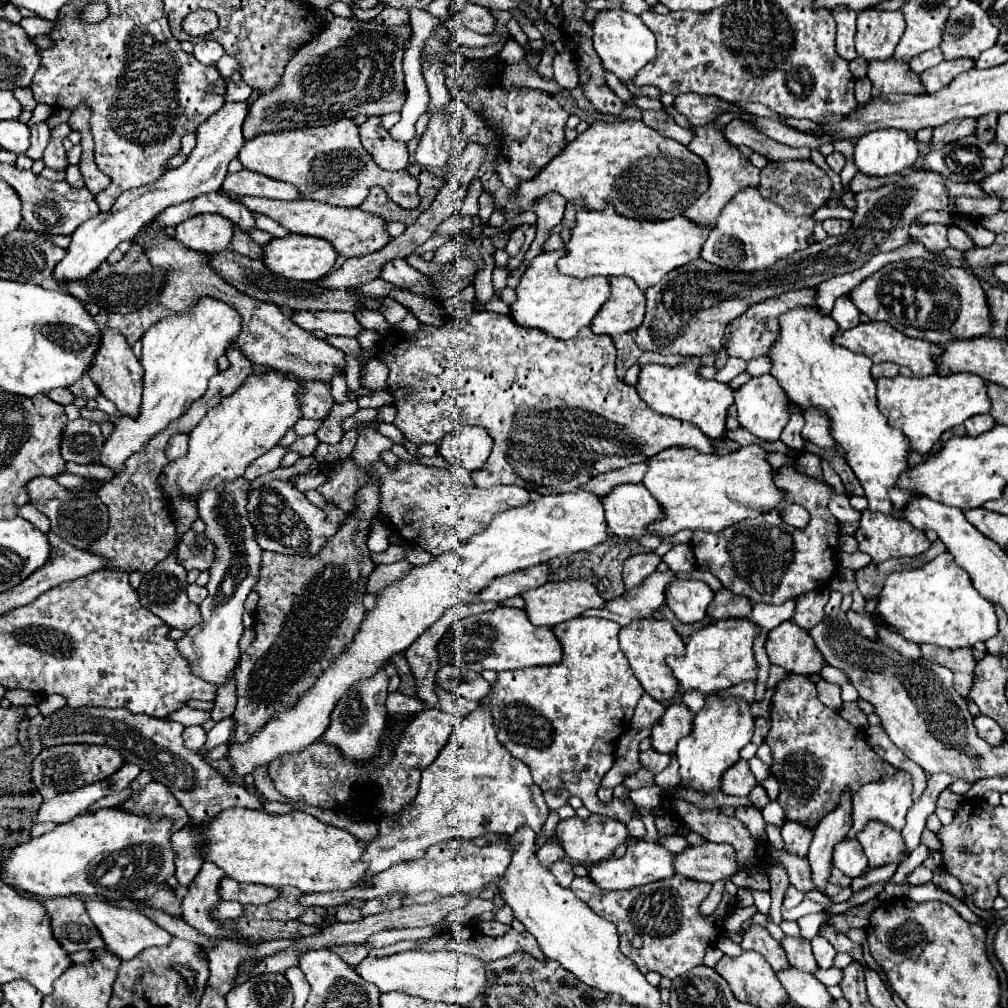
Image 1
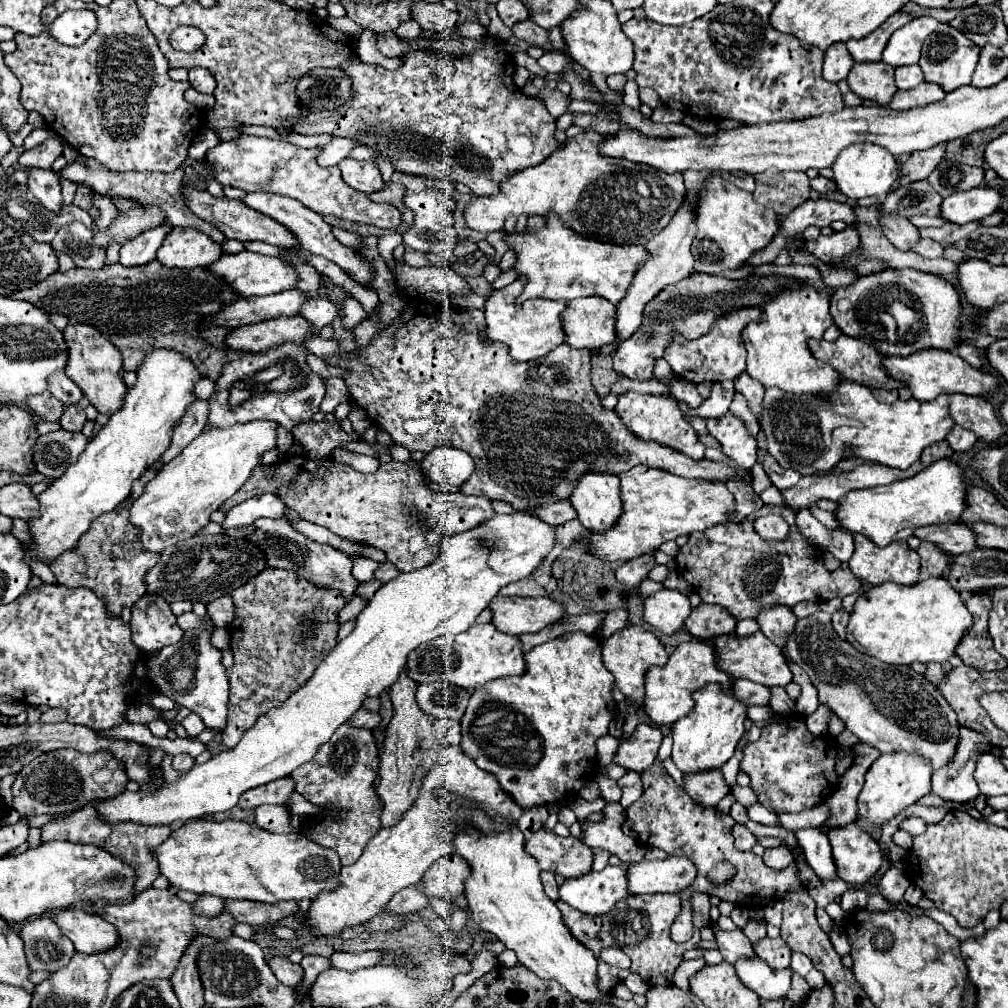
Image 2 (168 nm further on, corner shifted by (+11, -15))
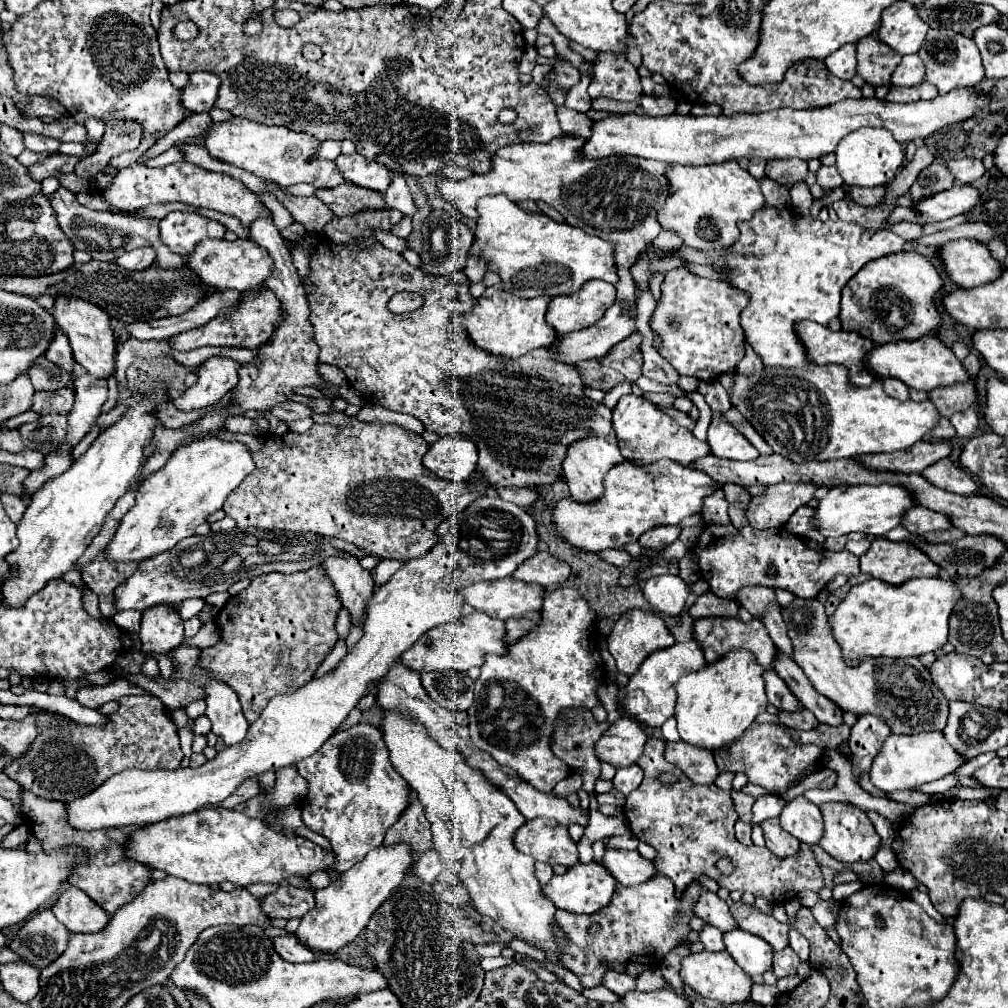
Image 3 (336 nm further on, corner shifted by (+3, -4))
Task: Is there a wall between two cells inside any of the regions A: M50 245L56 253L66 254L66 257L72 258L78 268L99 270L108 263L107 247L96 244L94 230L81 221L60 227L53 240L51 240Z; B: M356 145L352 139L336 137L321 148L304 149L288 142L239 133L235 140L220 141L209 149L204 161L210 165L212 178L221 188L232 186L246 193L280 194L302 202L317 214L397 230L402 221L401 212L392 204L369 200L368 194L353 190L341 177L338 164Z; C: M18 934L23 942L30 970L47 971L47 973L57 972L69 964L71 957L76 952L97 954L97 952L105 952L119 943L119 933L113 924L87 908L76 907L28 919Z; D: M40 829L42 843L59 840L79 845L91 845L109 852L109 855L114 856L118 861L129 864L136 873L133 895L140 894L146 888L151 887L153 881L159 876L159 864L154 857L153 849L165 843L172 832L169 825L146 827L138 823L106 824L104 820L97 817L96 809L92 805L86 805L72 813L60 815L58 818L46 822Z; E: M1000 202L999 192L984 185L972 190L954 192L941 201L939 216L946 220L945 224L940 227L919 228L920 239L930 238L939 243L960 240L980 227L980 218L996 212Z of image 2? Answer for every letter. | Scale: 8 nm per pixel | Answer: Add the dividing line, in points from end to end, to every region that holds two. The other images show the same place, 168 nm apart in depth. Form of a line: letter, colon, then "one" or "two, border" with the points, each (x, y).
A: one
B: two, border (318, 148), (315, 158), (316, 163), (323, 167), (337, 167)
C: two, border (51, 915), (52, 921), (71, 942), (76, 951)
D: one
E: two, border (946, 221), (961, 224), (968, 221), (977, 221)

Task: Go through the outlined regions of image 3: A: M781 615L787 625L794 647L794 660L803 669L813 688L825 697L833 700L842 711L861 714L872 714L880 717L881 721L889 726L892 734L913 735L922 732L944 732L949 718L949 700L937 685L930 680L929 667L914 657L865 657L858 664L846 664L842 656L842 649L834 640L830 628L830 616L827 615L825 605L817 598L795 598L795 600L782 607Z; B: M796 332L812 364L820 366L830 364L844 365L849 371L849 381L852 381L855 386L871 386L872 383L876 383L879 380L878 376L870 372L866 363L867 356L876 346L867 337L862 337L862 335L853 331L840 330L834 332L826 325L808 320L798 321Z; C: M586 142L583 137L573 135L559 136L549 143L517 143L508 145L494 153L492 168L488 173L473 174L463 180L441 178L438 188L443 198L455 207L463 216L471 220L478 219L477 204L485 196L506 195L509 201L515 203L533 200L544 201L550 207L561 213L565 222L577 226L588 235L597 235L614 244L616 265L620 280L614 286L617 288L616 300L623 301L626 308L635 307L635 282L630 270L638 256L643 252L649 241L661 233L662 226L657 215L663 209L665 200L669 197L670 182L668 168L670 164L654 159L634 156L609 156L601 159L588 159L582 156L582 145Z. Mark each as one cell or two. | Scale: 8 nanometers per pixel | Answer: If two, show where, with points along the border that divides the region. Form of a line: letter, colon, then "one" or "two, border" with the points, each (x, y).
A: one
B: one
C: one

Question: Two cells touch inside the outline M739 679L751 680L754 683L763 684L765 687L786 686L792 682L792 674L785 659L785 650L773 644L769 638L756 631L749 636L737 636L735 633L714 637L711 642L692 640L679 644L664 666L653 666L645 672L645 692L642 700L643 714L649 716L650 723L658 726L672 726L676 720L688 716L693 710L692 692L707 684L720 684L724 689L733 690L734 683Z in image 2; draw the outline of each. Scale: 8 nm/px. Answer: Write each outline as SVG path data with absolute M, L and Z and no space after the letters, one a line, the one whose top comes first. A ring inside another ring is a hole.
M756 631L749 636L737 636L735 633L714 637L711 641L714 647L714 663L718 671L725 672L735 683L739 679L751 680L765 687L786 686L792 682L792 674L785 659L785 650L773 644L769 638Z
M692 640L681 643L673 650L673 653L669 654L669 659L667 659L664 666L653 666L645 672L645 692L641 704L643 714L649 716L650 723L660 729L662 726L672 726L676 720L688 716L689 712L693 710L692 692L707 684L720 684L724 689L728 690L733 690L734 688L734 683L730 676L726 675L725 672L718 671L718 668L715 667L714 647L711 642Z

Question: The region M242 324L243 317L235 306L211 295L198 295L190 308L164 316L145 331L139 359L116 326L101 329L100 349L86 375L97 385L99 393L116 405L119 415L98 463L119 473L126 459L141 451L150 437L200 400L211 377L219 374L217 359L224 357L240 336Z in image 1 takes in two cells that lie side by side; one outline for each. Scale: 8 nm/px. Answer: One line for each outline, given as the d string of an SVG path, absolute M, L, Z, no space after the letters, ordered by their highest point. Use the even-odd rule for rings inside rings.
M198 295L190 308L181 310L178 313L171 313L170 316L164 316L160 321L151 325L141 337L143 344L142 356L139 358L144 370L143 376L143 394L138 417L128 417L119 414L113 424L114 431L112 435L105 440L102 452L100 452L99 464L107 466L119 473L124 467L124 463L133 453L141 451L144 445L147 445L150 437L162 431L168 423L175 421L181 413L187 411L190 406L206 393L211 377L219 374L217 359L224 357L227 349L233 345L233 341L240 336L240 330L243 324L239 310L228 302L220 301L211 295Z
M116 326L101 329L101 333L99 352L86 375L97 385L99 393L116 405L119 414L138 417L143 394L144 370L142 365L134 355L131 345L128 345L126 338L119 333Z

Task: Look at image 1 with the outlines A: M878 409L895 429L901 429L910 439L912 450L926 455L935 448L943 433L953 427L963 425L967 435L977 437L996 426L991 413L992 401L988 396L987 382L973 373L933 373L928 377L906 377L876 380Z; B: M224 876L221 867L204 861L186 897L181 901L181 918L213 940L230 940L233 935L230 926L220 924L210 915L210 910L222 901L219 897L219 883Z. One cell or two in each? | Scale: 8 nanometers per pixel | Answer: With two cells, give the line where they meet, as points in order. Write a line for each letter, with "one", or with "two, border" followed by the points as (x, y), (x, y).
A: two, border (988, 414), (986, 412), (976, 414), (962, 424)
B: one

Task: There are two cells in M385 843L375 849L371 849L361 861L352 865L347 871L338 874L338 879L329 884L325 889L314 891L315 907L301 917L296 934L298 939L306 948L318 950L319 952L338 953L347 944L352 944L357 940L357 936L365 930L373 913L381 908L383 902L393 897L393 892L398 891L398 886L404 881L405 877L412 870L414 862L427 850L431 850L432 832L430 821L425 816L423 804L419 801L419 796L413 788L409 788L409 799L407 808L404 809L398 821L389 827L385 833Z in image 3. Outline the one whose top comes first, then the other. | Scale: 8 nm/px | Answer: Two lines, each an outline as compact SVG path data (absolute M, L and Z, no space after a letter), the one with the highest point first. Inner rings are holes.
M409 788L407 808L398 821L389 827L384 838L386 844L409 844L416 859L423 852L432 849L430 821L427 820L423 804L413 788Z
M383 843L375 849L371 849L361 861L352 865L347 871L338 874L338 879L330 883L328 887L314 891L315 907L301 917L301 925L296 931L299 941L311 950L333 954L340 952L347 944L352 944L353 941L357 940L357 936L365 930L373 913L381 908L383 902L393 897L393 892L398 891L398 886L404 881L406 875L411 872L416 860L414 851L409 844Z

